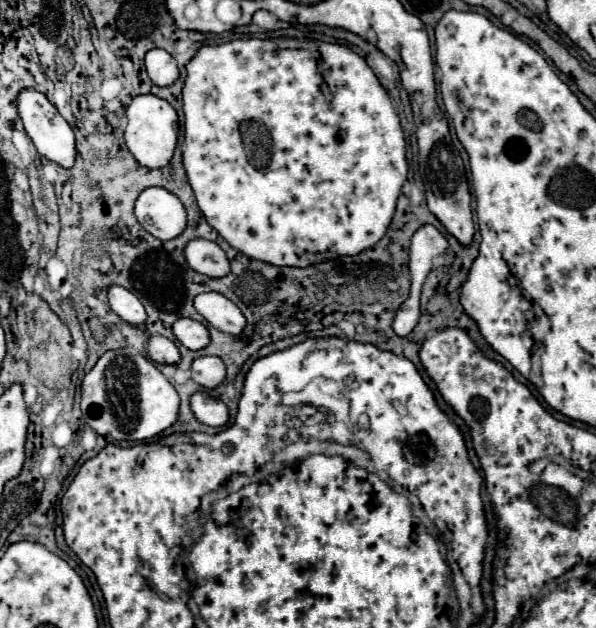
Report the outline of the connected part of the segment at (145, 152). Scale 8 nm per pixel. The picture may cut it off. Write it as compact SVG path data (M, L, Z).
M140 94L132 98L132 102L126 108L126 130L124 130L124 140L132 156L148 168L162 168L170 162L176 140L178 140L178 116L176 110L162 98L154 94Z

